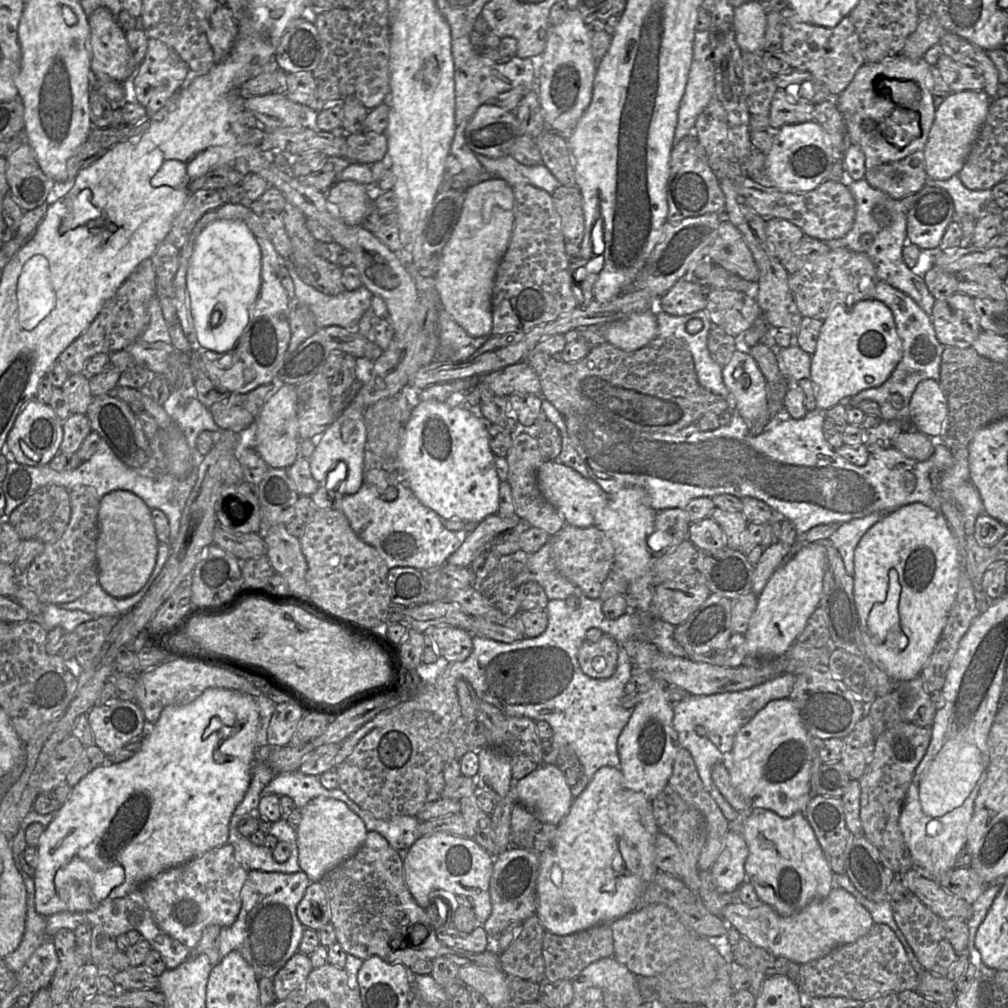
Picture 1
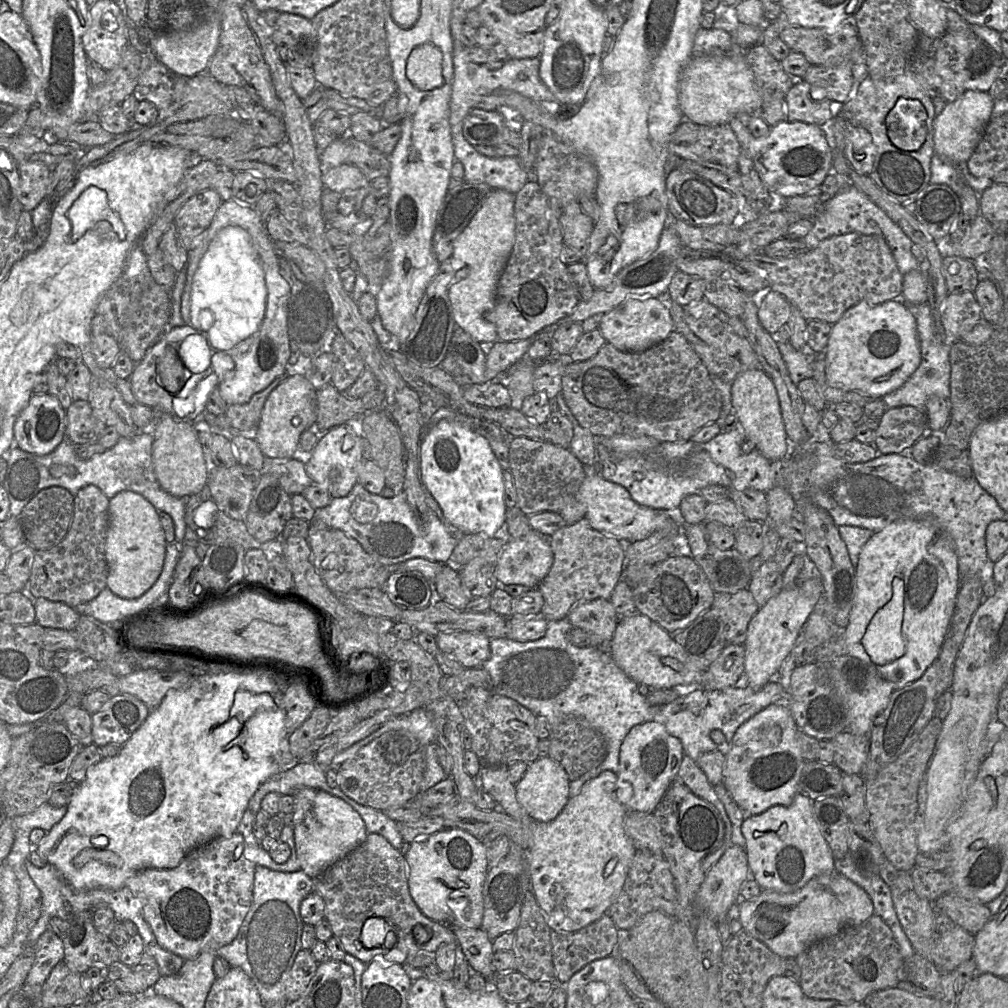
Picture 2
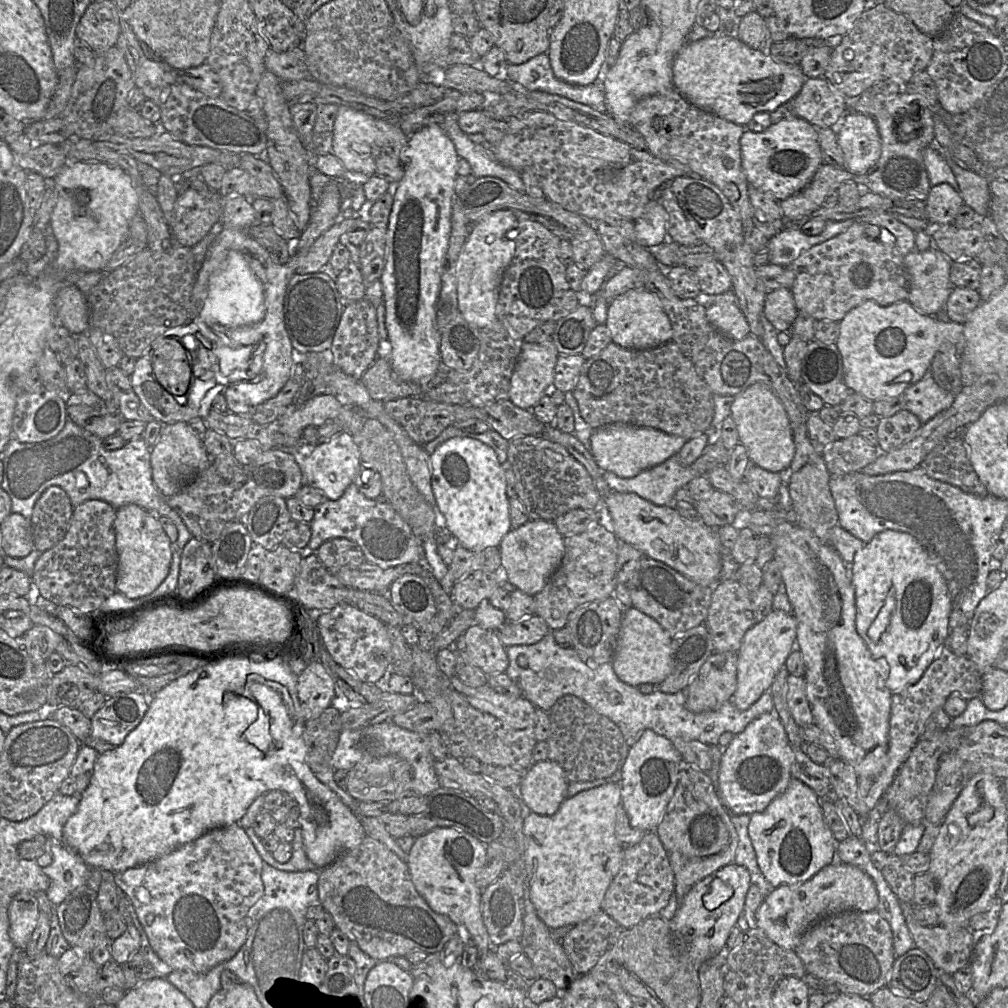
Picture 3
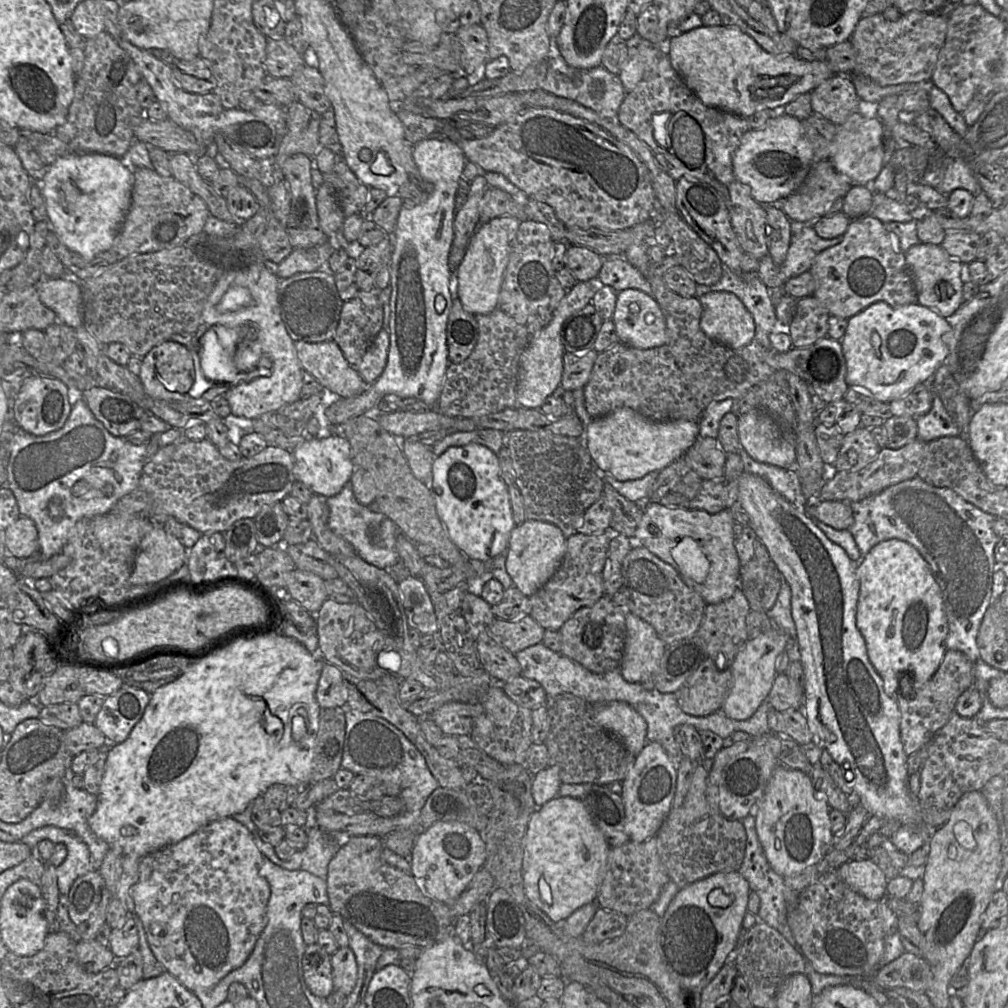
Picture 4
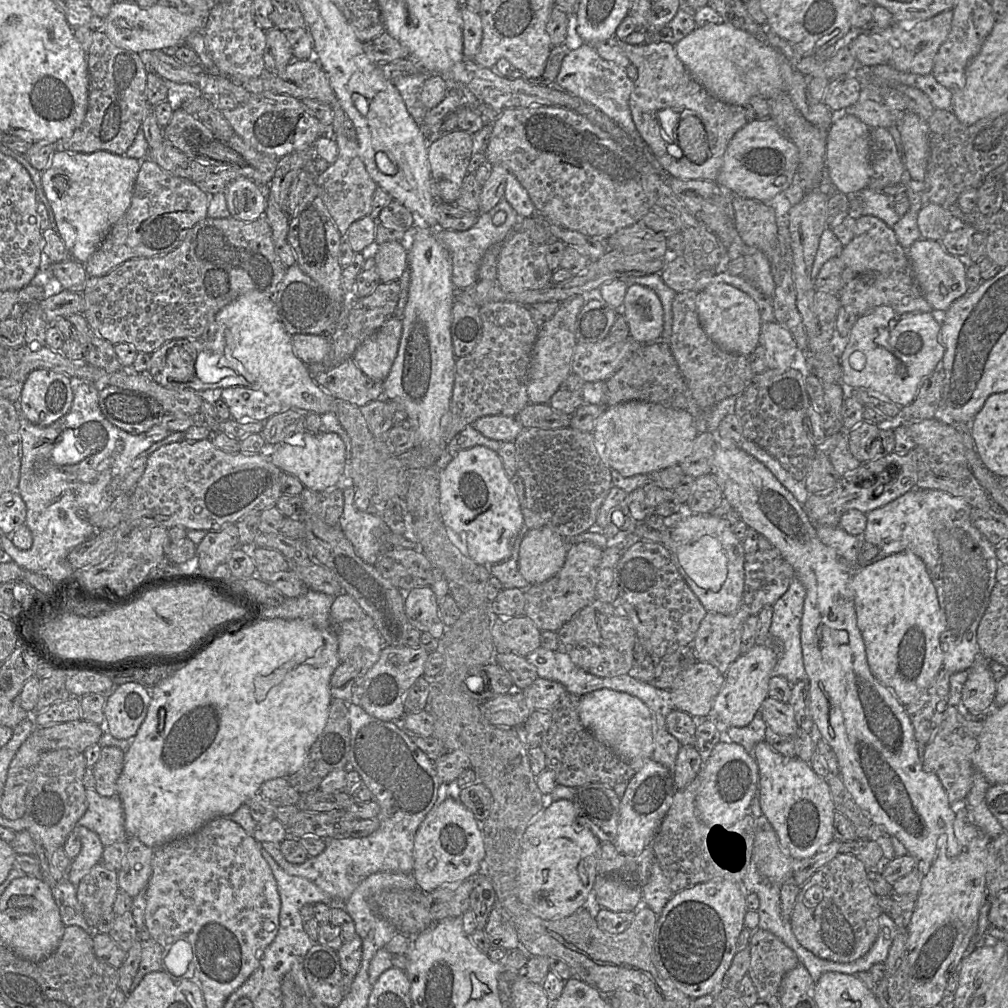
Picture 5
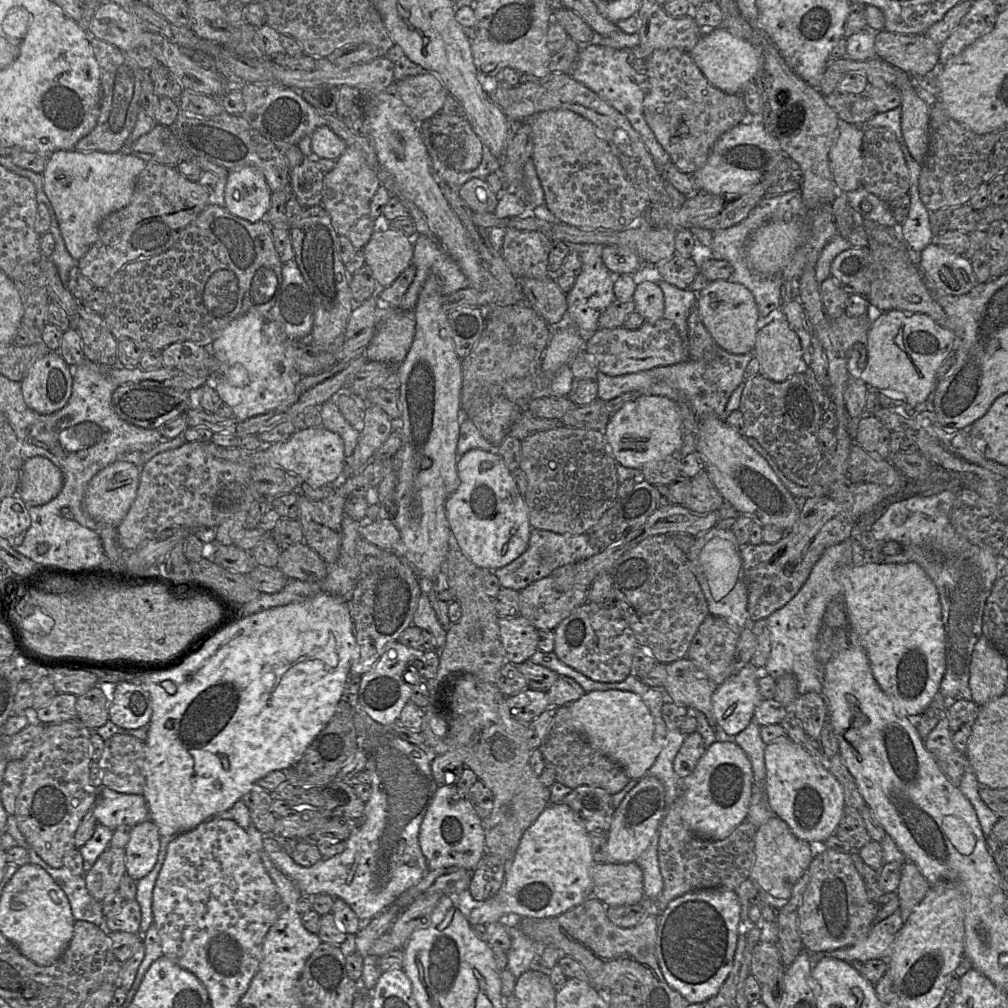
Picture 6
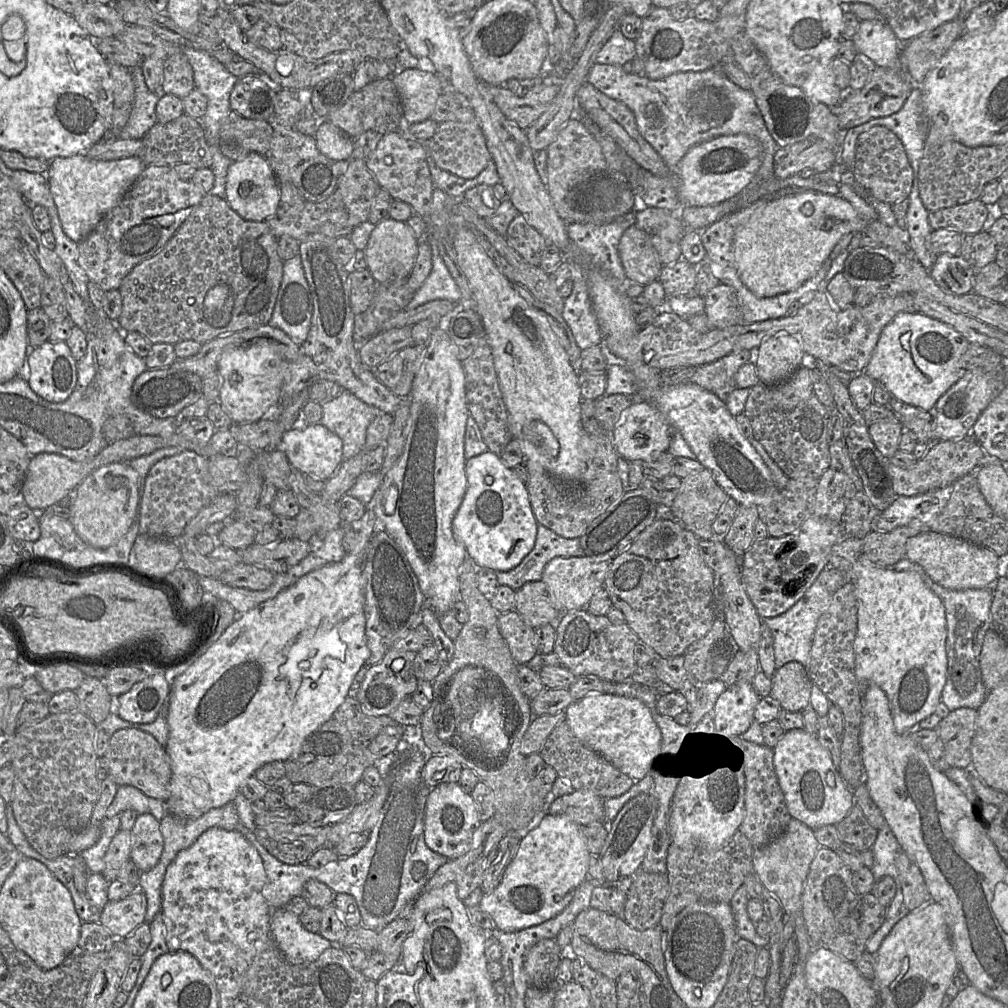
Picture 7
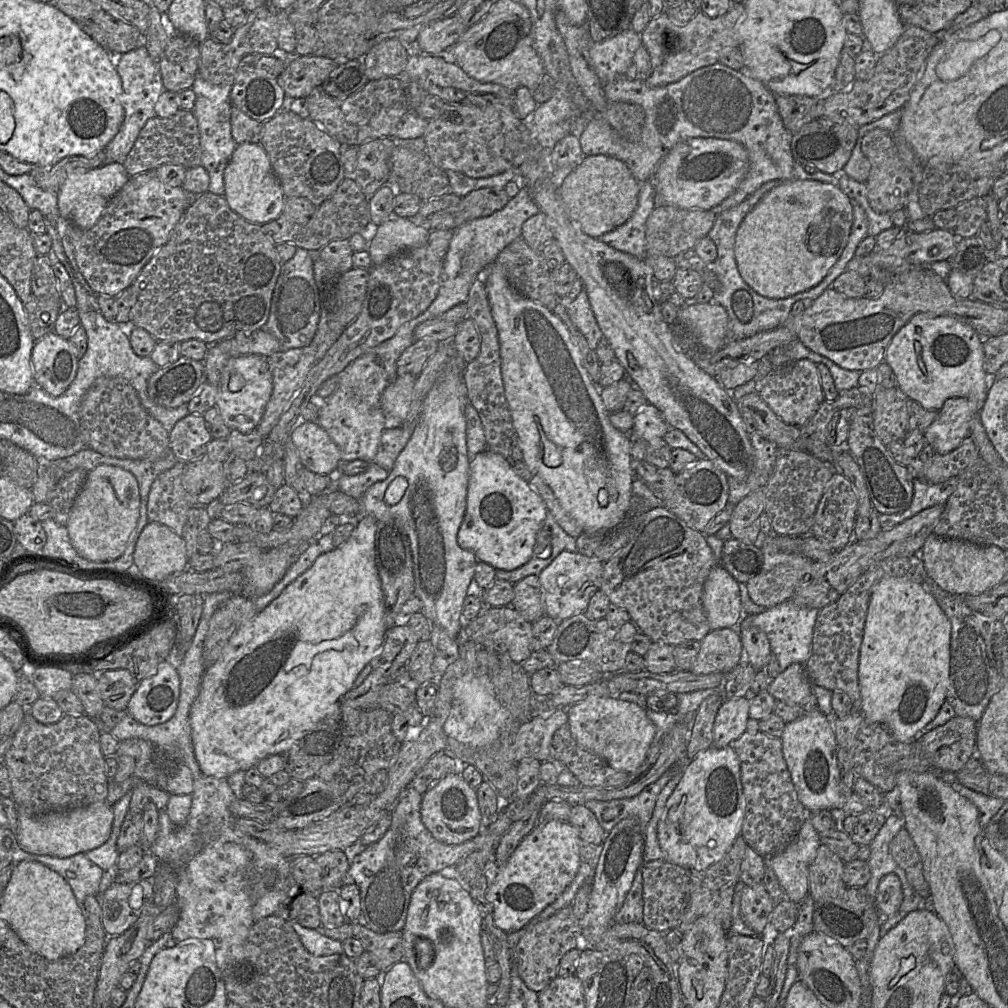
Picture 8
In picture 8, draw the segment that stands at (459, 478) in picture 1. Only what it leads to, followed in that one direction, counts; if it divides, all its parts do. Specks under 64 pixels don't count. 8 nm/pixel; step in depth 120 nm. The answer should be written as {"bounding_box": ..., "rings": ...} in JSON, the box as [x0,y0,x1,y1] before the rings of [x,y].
{"bounding_box":[457,450,547,570],"rings":[[[484,450],[469,463],[466,510],[457,533],[457,544],[464,550],[472,551],[478,561],[489,564],[495,570],[515,570],[531,558],[537,533],[544,524],[547,512],[541,496],[514,472],[510,459]]]}

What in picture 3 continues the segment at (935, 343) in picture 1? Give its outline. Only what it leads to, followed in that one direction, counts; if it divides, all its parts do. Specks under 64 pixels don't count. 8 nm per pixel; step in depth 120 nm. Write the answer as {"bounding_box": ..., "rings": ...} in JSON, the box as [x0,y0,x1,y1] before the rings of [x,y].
{"bounding_box":[903,367,955,425],"rings":[[[930,367],[918,382],[903,392],[904,407],[923,425],[939,412],[948,409],[955,396],[938,386]]]}

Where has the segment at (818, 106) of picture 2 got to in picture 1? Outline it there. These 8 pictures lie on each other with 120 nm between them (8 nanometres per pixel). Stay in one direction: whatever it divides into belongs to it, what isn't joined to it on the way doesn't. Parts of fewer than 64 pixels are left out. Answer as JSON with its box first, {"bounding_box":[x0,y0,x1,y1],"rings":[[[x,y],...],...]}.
{"bounding_box":[769,89,814,131],"rings":[[[778,89],[772,99],[769,112],[769,127],[778,131],[782,126],[814,120],[814,105],[808,99],[796,101],[783,89]]]}

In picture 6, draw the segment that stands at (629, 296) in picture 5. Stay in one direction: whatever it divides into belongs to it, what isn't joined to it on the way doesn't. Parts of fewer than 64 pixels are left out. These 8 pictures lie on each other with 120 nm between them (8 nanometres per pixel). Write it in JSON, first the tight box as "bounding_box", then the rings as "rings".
{"bounding_box":[632,280,664,323],"rings":[[[645,280],[639,283],[632,300],[635,312],[643,316],[646,323],[654,323],[664,317],[664,294],[656,282]]]}

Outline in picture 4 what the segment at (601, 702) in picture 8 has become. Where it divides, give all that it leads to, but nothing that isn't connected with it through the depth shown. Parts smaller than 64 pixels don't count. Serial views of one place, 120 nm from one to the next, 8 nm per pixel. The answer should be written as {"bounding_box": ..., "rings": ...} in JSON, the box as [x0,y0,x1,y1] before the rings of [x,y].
{"bounding_box":[592,702,648,757],"rings":[[[625,702],[592,705],[596,722],[618,739],[632,757],[638,755],[648,743],[644,718]]]}

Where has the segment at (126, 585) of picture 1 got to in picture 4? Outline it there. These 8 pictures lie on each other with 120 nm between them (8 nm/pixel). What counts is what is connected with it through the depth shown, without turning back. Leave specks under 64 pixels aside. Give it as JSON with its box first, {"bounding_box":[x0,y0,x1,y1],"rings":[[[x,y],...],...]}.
{"bounding_box":[131,523,186,585],"rings":[[[154,523],[137,547],[131,585],[155,584],[166,579],[184,564],[186,550],[180,539],[167,533],[162,524]]]}

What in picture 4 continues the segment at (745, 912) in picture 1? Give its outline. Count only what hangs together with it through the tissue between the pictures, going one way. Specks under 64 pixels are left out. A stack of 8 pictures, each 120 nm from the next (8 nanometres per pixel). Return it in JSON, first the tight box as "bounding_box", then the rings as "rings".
{"bounding_box":[837,859,887,900],"rings":[[[871,859],[850,860],[837,869],[840,878],[854,891],[871,900],[887,894],[887,878]]]}

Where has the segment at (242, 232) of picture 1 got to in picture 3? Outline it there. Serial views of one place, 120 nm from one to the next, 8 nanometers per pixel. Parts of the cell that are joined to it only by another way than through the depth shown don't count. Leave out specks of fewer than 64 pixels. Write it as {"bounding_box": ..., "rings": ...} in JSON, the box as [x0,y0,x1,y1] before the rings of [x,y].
{"bounding_box":[199,250,264,328],"rings":[[[230,250],[225,261],[210,275],[208,295],[199,316],[208,325],[218,323],[227,328],[256,324],[264,318],[262,284],[240,252]]]}

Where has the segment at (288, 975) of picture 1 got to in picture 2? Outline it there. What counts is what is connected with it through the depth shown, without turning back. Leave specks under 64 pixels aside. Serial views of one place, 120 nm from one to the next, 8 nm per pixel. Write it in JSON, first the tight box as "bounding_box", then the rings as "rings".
{"bounding_box":[286,949,318,1002],"rings":[[[301,949],[297,953],[286,980],[286,1002],[293,1002],[304,995],[308,984],[315,974],[317,966],[318,963],[310,950]]]}

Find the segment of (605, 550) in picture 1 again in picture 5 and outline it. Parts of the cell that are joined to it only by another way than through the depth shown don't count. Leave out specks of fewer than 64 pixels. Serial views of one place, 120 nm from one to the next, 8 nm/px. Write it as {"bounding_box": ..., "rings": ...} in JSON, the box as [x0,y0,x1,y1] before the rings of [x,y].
{"bounding_box":[524,542,603,632],"rings":[[[590,542],[569,545],[564,565],[549,580],[528,586],[525,590],[524,615],[530,618],[540,631],[557,632],[578,611],[595,599],[599,565],[603,549]]]}

